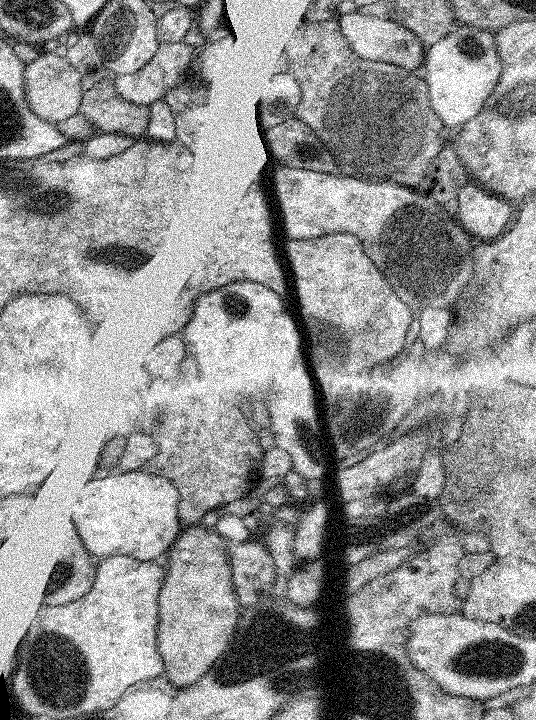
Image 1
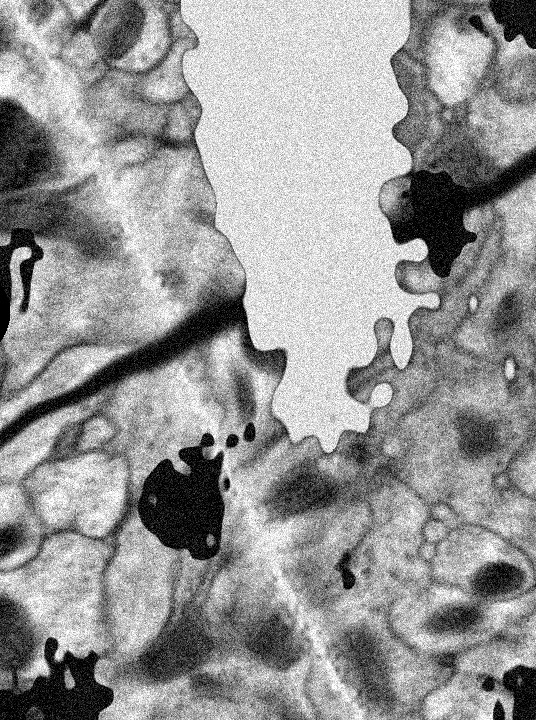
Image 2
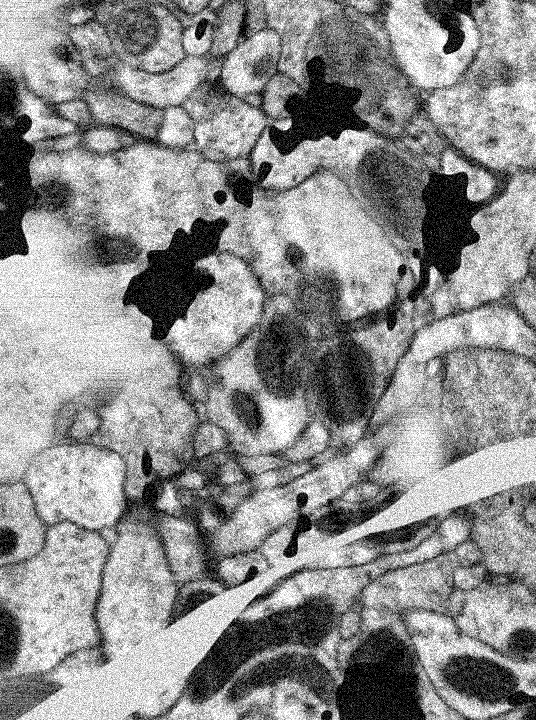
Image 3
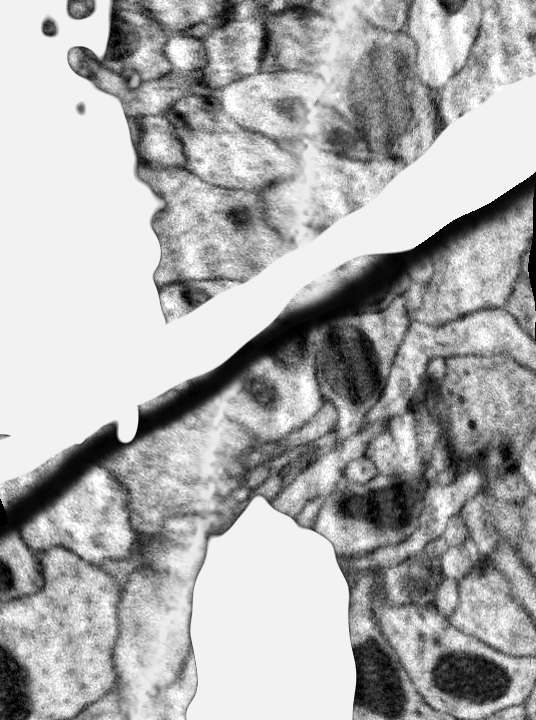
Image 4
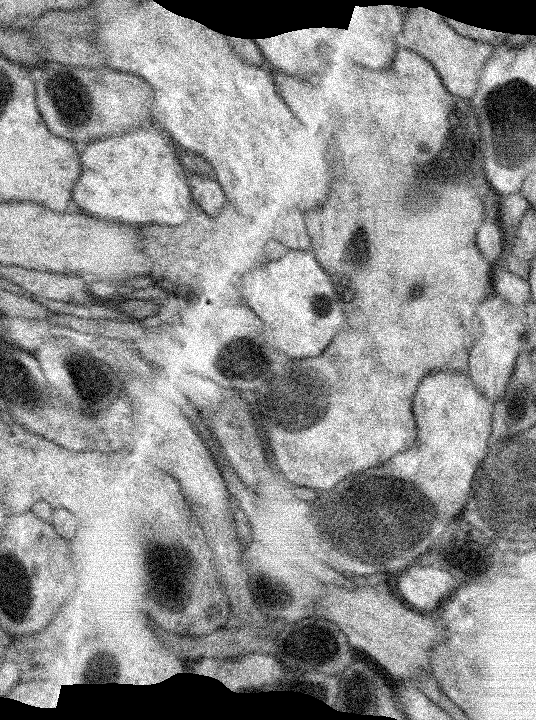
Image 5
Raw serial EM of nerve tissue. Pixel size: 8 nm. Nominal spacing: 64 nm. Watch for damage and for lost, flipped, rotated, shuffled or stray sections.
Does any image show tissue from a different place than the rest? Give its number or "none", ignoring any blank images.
none

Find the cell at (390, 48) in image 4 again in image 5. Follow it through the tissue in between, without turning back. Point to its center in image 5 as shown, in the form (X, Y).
(535, 491)

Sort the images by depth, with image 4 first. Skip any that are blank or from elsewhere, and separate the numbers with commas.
4, 3, 1, 2, 5

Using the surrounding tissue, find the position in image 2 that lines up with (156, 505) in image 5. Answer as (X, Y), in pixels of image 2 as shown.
(425, 440)

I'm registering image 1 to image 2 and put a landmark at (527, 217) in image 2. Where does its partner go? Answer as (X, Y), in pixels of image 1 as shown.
(530, 266)

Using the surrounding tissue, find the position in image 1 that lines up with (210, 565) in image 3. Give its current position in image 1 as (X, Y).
(276, 583)

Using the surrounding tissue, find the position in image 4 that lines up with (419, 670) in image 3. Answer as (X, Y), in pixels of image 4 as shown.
(408, 684)

